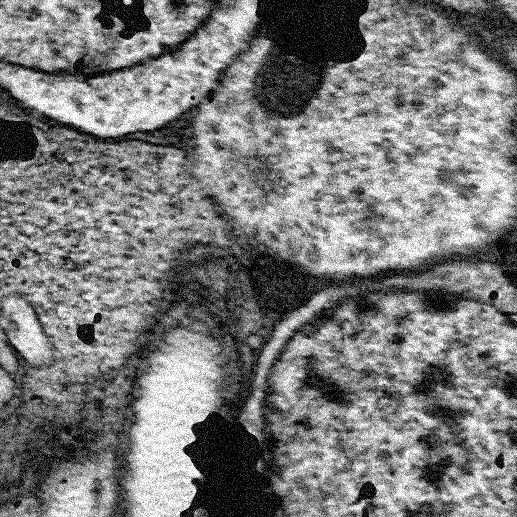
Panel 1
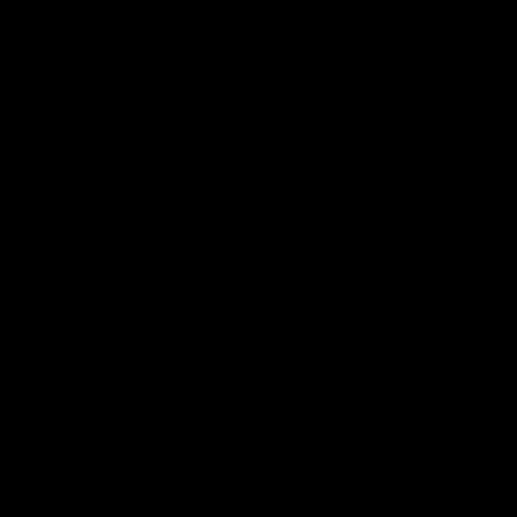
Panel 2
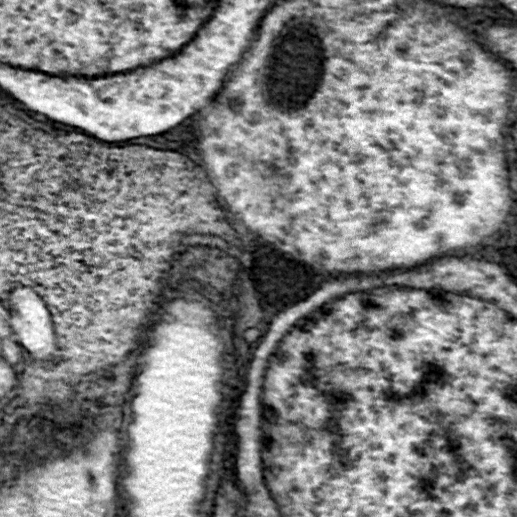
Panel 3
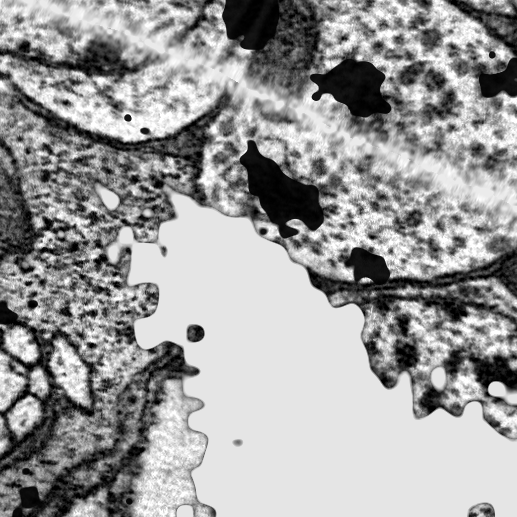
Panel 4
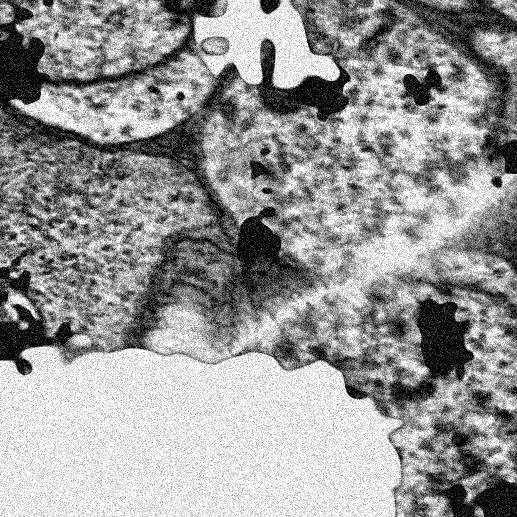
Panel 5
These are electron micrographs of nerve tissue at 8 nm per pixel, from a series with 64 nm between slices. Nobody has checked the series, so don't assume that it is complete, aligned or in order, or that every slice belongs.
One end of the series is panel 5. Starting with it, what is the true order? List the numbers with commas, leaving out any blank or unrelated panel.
5, 3, 1, 4

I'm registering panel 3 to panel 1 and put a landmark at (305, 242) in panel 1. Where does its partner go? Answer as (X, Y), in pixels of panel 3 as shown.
(313, 245)

